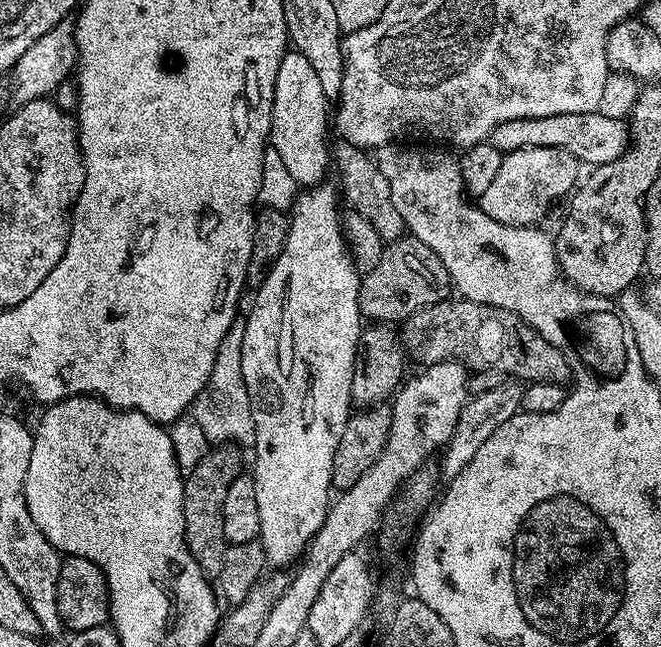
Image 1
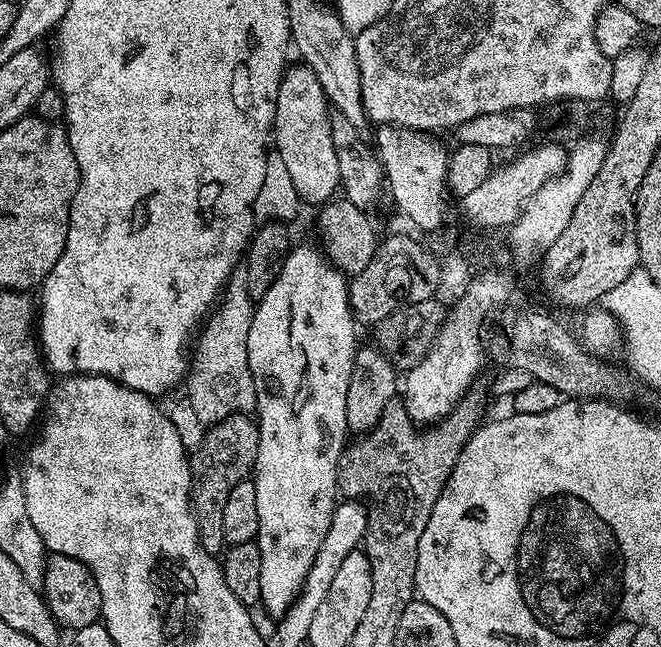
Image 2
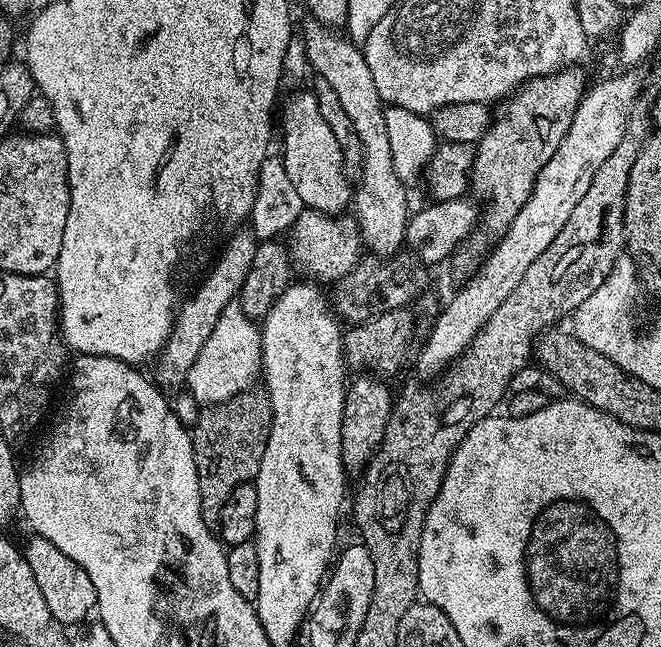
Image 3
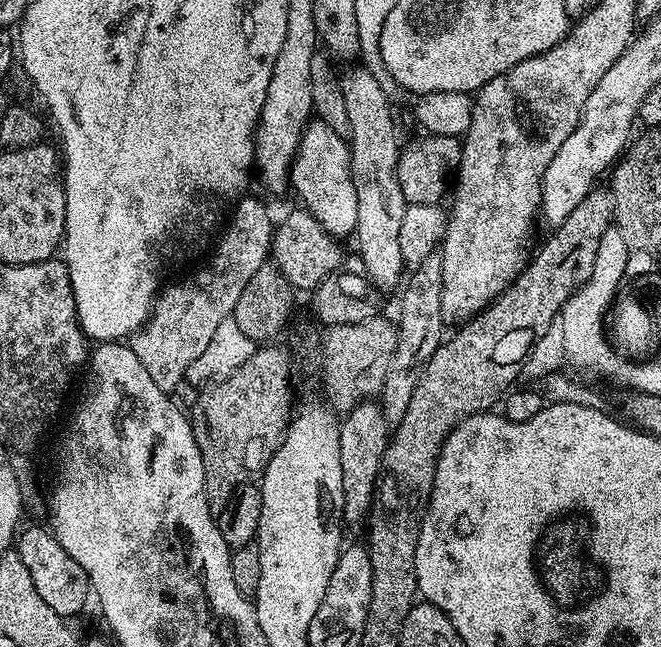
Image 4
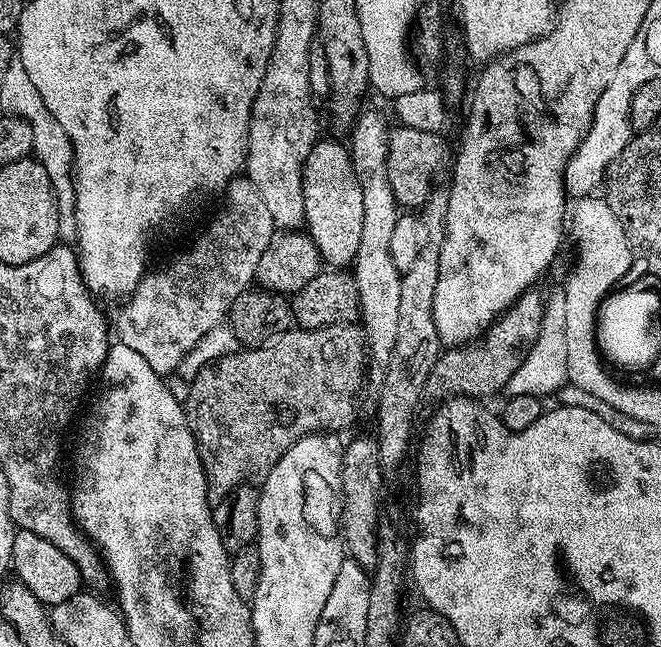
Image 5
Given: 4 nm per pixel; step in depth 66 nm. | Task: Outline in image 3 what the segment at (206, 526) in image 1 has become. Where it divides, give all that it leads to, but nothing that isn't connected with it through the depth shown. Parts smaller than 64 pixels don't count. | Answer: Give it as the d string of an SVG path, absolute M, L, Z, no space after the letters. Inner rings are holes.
M255 391L240 392L234 398L230 398L224 404L208 406L196 420L196 428L191 429L192 449L194 450L194 466L198 470L198 490L202 502L202 514L204 521L209 525L215 525L220 519L220 511L226 502L228 495L239 484L247 484L255 481L262 454L266 454L266 442L272 425L272 407L268 405L268 397L264 394L255 396Z

